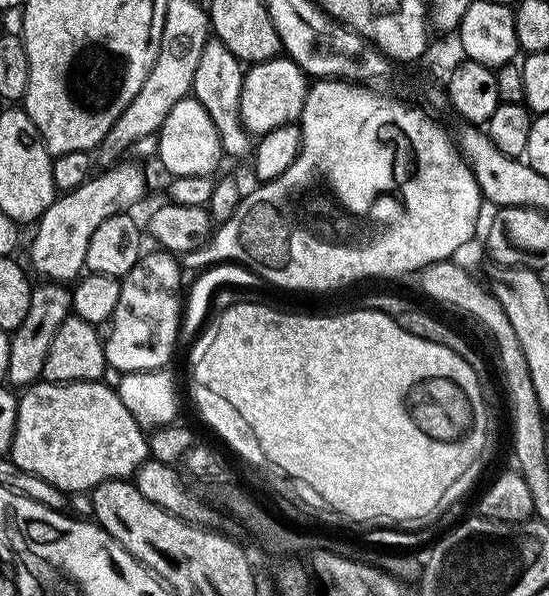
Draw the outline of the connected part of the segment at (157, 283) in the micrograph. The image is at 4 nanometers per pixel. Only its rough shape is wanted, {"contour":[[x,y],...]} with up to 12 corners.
{"contour":[[146,252],[120,278],[103,344],[121,375],[166,368],[183,265]]}

